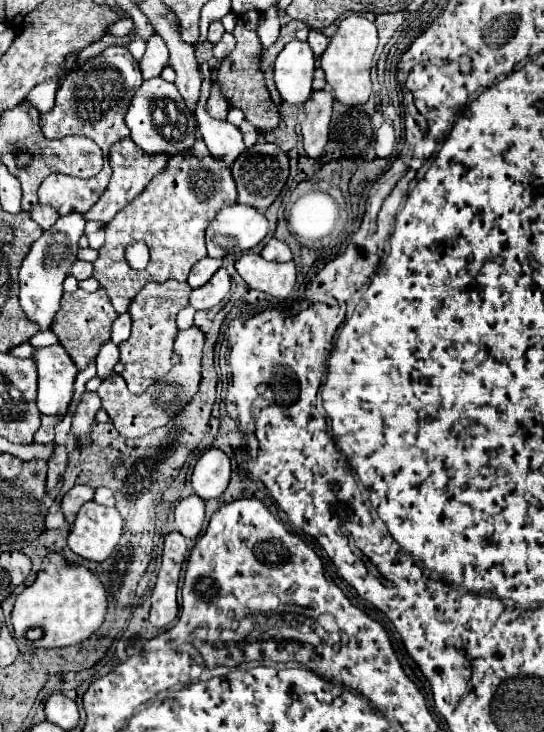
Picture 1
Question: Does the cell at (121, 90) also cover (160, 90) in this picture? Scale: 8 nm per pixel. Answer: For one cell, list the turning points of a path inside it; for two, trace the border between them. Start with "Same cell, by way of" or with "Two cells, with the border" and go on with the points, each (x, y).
Two cells, with the border (129, 136), (129, 127), (125, 124), (125, 114), (128, 112), (129, 102), (132, 102), (133, 94), (136, 93), (138, 87), (142, 85), (143, 80)

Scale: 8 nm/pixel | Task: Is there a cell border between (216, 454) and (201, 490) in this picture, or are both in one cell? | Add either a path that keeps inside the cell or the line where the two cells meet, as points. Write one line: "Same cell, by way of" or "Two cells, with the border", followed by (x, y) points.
Same cell, by way of (204, 472)

